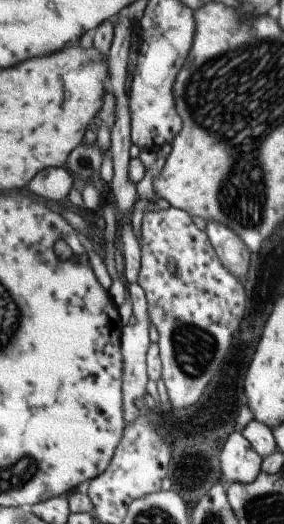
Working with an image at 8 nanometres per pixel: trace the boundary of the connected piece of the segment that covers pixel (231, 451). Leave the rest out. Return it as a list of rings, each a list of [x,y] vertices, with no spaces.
[[[234,430],[222,444],[218,461],[222,481],[248,484],[260,472],[262,458],[252,450],[248,440]]]

